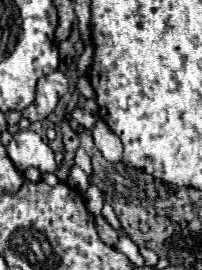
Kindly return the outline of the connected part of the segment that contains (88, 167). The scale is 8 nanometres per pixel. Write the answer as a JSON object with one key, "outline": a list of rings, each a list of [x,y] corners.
{"outline":[[[82,147],[76,151],[76,157],[74,157],[74,161],[76,161],[76,165],[78,165],[80,169],[84,169],[84,171],[86,171],[86,175],[88,175],[88,181],[90,181],[90,183],[94,183],[94,181],[92,181],[92,163],[90,163],[90,157],[86,155],[86,151],[84,151]]]}

